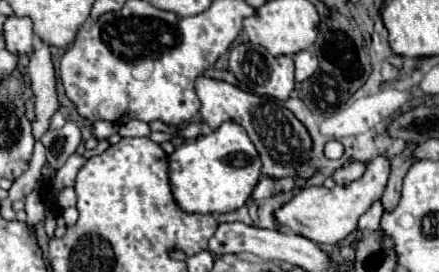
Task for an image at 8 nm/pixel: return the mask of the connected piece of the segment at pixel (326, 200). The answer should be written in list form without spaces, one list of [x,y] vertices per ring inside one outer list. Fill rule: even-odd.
[[[376,156],[368,162],[368,168],[362,178],[348,186],[310,186],[302,188],[290,202],[274,210],[274,218],[280,222],[280,226],[292,230],[294,234],[300,234],[312,242],[318,244],[336,244],[340,238],[346,238],[352,230],[358,228],[358,218],[370,208],[372,202],[380,200],[386,180],[390,174],[388,158]]]

